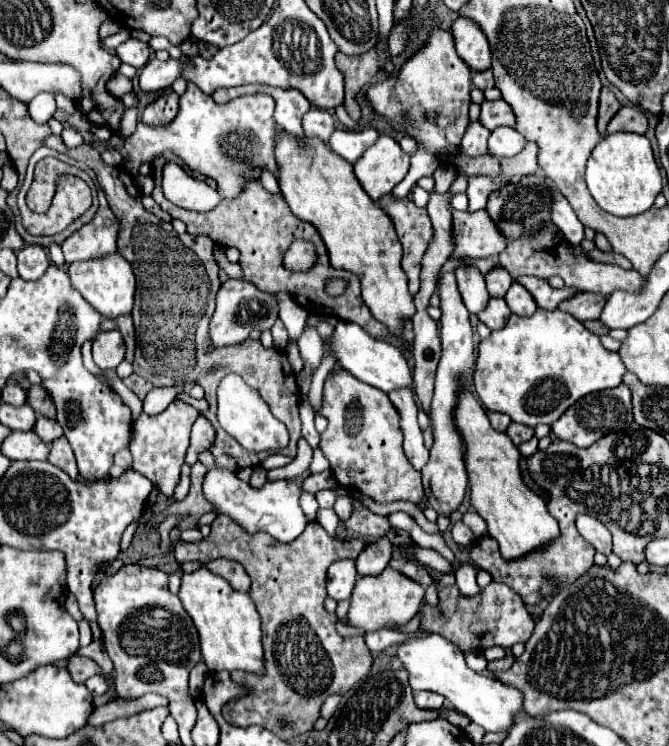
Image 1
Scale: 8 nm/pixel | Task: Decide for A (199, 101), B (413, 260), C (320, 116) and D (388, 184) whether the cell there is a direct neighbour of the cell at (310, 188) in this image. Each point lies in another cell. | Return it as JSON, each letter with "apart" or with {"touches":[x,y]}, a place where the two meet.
{"A":{"touches":[273,151]},"B":{"touches":[401,246]},"C":{"touches":[316,138]},"D":{"touches":[362,186]}}

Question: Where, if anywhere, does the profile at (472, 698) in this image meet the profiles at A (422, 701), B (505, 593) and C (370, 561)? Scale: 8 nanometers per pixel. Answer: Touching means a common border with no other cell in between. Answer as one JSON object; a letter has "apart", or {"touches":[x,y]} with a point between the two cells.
{"A":{"touches":[432,691]},"B":{"touches":[449,640]},"C":"apart"}

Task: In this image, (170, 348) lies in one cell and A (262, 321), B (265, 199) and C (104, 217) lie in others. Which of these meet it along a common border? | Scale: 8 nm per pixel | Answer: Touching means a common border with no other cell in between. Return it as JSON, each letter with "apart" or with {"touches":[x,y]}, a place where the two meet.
{"A":{"touches":[209,326]},"B":{"touches":[201,234]},"C":{"touches":[116,219]}}

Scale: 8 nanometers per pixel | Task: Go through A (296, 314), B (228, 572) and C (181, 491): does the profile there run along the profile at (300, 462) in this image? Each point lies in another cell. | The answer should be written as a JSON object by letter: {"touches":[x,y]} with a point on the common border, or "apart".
{"A":"apart","B":"apart","C":"apart"}

